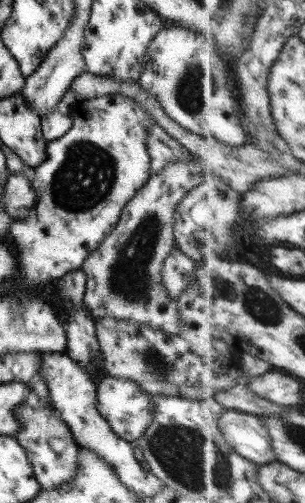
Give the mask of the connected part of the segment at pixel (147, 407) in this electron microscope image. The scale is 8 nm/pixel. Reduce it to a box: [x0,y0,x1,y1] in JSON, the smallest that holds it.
[96,376,155,443]

